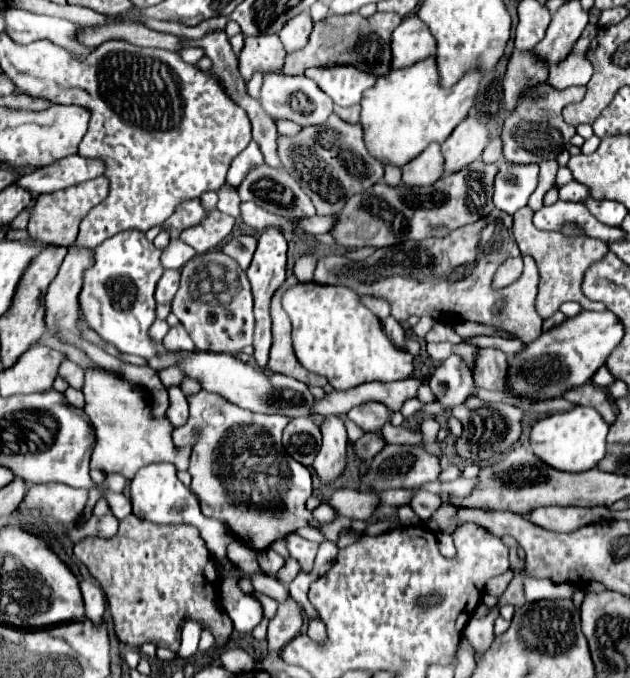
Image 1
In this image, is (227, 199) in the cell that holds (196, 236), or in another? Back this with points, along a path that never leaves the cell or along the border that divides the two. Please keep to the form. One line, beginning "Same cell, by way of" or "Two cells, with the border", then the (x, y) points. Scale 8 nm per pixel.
Two cells, with the border (216, 190), (218, 196), (218, 209), (222, 213), (227, 213), (228, 215), (235, 217), (237, 220)

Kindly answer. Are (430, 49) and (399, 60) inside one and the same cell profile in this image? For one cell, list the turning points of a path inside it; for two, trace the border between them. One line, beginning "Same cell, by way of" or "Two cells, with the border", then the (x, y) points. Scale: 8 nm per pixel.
Same cell, by way of (415, 53)

